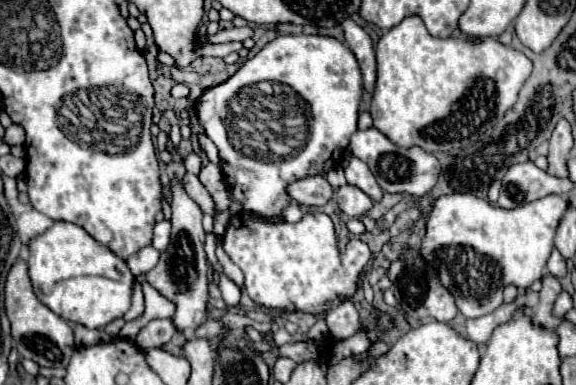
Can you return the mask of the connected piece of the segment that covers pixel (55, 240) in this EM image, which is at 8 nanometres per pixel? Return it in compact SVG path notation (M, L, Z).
M56 221L48 231L30 239L28 249L32 287L44 295L46 301L42 303L62 319L90 329L100 329L116 317L124 317L130 309L134 277L126 261L106 245L100 245L82 227L68 221Z

